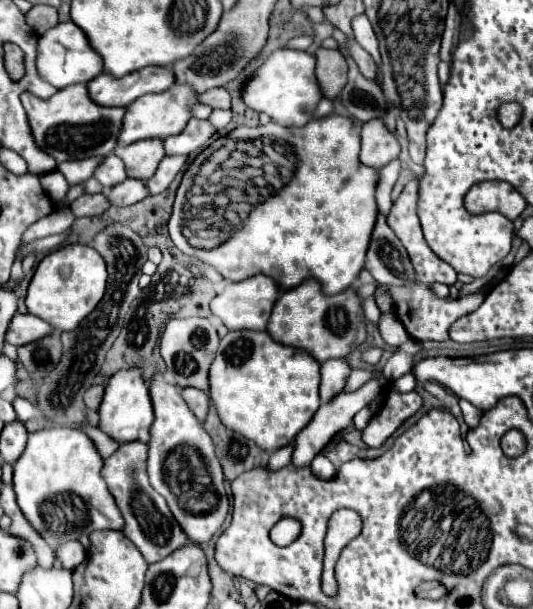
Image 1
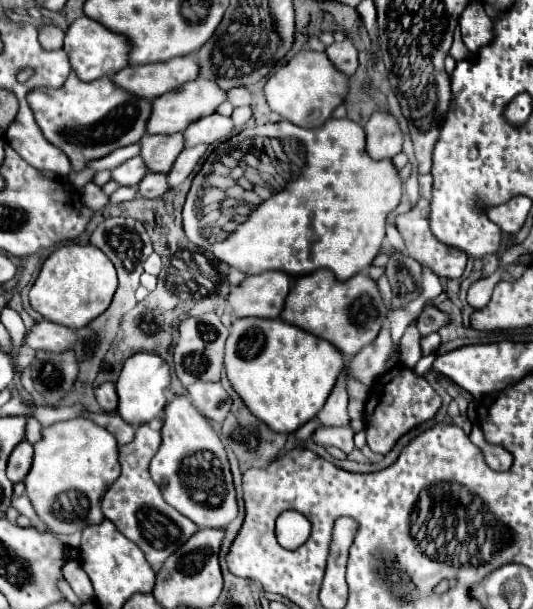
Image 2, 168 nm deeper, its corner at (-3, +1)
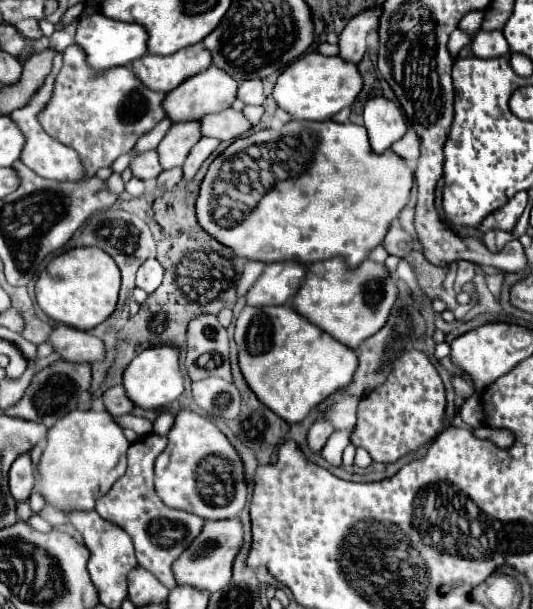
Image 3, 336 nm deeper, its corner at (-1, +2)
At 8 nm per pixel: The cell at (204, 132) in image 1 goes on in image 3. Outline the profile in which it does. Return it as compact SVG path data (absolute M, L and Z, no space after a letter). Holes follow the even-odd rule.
M227 108L223 112L203 116L201 128L203 128L203 136L213 136L217 140L235 140L241 134L249 132L253 126L243 116L243 112Z

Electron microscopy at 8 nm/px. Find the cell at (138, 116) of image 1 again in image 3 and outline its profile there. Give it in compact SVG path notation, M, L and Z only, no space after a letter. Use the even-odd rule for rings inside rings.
M211 64L207 70L187 78L181 86L177 86L175 90L171 90L167 94L167 116L173 122L201 120L205 114L221 112L221 110L229 108L233 104L233 100L237 98L237 88L239 88L239 80L235 80L231 74L227 74L221 68L217 68L215 64Z

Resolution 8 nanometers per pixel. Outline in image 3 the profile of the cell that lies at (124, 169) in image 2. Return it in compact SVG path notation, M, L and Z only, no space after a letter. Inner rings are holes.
M149 150L149 152L143 152L143 154L135 156L135 160L131 162L131 170L133 170L133 176L137 176L141 180L157 178L163 172L163 168L159 164L157 150Z

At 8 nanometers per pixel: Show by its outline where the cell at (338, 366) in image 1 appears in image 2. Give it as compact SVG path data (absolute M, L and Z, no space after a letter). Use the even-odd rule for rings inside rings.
M339 377L325 407L321 409L321 413L317 415L319 423L333 427L333 425L345 425L349 423L349 415L347 415L347 389L345 389L345 379Z

